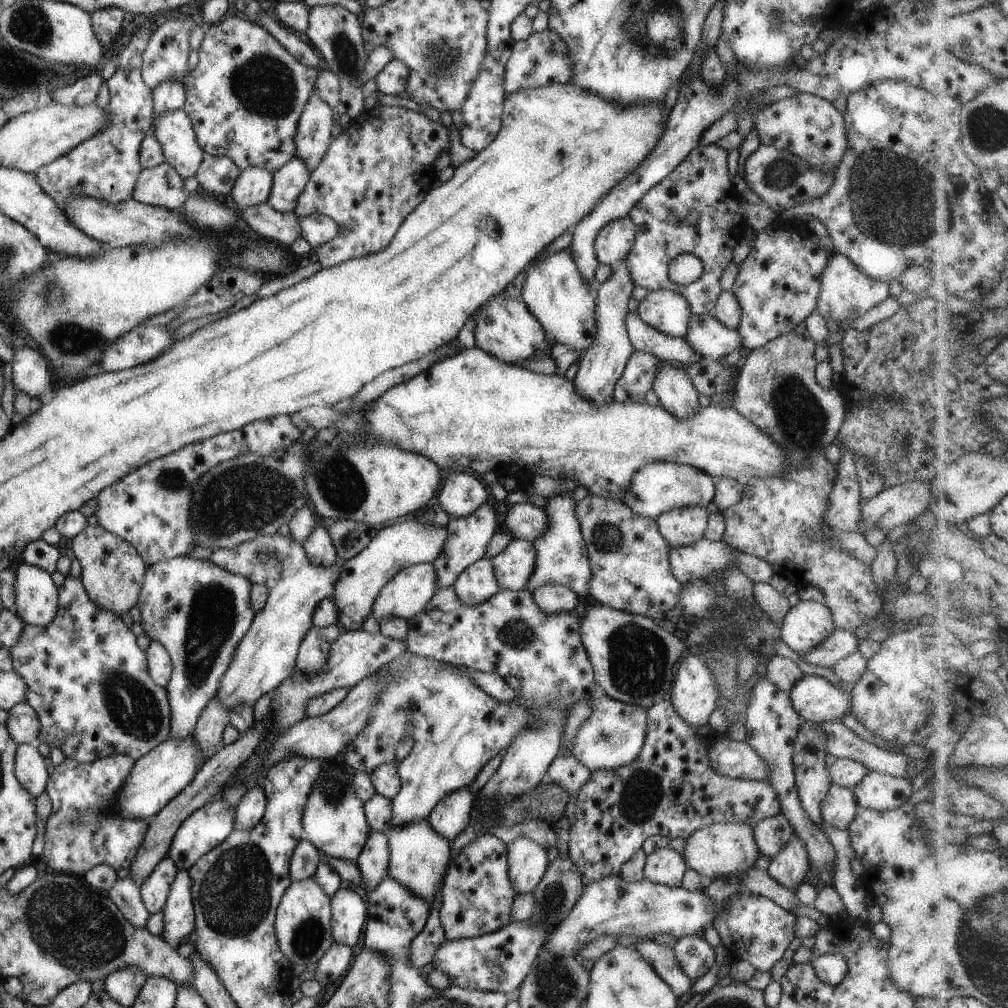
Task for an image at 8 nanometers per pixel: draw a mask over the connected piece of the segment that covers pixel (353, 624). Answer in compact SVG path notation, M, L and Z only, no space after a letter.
M419 517L376 531L375 536L355 556L342 561L331 598L339 610L335 625L343 631L361 629L379 590L394 574L415 563L429 563L443 550L447 530L443 526L423 524Z

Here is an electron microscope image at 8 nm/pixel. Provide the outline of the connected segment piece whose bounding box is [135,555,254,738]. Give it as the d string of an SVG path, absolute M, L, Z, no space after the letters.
M187 555L146 566L135 606L139 610L139 623L143 633L150 641L157 641L167 650L172 664L172 672L164 686L171 708L168 736L185 738L187 734L192 734L203 708L215 697L219 680L227 670L235 647L247 632L254 616L250 602L251 585L243 576L231 574L231 571L227 572L216 564L207 562L207 559L198 560Z

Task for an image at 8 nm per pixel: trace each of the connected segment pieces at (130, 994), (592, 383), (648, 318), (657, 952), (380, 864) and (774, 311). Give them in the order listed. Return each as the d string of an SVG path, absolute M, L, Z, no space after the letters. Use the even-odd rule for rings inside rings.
M135 966L119 968L103 978L104 991L121 1006L129 1007L137 998L146 977L143 970Z
M625 261L612 266L611 276L598 286L597 298L595 298L595 334L591 346L581 354L579 358L577 372L572 379L573 388L577 390L579 396L591 400L593 404L607 404L612 399L613 386L619 380L625 363L629 358L633 348L627 333L625 332L625 314L627 314L627 300L631 297L631 290L634 284L631 282L629 270L625 266Z
M663 289L648 291L643 300L638 302L635 313L657 332L677 338L685 336L691 316L689 306L681 294Z
M652 938L639 940L635 946L641 958L644 958L659 975L659 978L671 988L675 998L679 998L683 992L687 992L692 985L691 980L680 971L673 949L664 944L657 944Z
M369 829L367 840L354 860L361 874L363 886L360 892L365 896L381 882L387 874L388 846L386 834Z
M763 229L754 232L749 252L739 264L731 286L731 294L735 296L741 310L736 329L742 347L751 350L776 336L787 334L816 310L815 300L819 294L820 274L828 259L827 251L821 248L819 240L813 236L799 236L787 242L787 238L765 238Z

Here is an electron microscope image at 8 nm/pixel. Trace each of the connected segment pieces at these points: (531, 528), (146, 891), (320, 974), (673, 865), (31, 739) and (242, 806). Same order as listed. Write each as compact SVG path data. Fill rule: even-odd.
M527 502L513 505L505 514L504 523L511 537L529 542L539 538L547 528L544 509Z
M163 856L155 864L153 870L147 874L147 878L143 878L141 883L138 884L141 900L149 914L162 910L176 872L177 868L175 868L173 860Z
M332 942L325 954L318 960L313 972L313 978L318 983L329 984L335 982L351 962L351 948Z
M670 847L658 848L645 857L643 876L663 886L679 886L687 867L684 858Z
M19 702L7 710L5 726L11 740L18 745L35 744L39 723L35 710L25 702Z
M262 783L249 788L234 808L232 830L251 830L261 820L265 806L265 795Z

